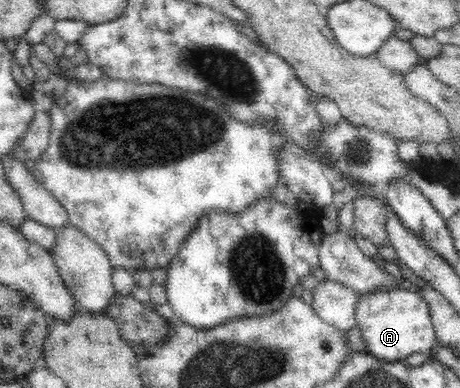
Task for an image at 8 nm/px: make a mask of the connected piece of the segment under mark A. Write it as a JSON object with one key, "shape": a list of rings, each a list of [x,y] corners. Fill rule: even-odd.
{"shape":[[[384,288],[359,294],[355,316],[362,341],[368,345],[368,351],[381,360],[403,361],[412,353],[428,353],[438,343],[429,303],[418,292],[404,288]]]}

